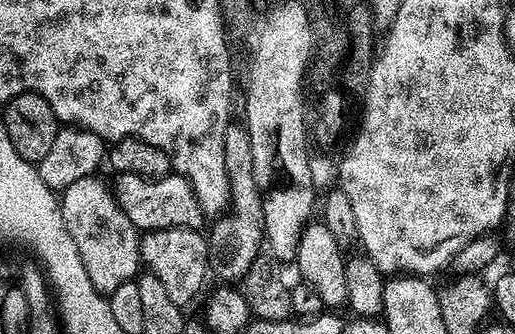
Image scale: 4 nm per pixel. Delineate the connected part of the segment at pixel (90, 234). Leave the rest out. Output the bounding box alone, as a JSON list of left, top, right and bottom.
[60,176,141,295]

